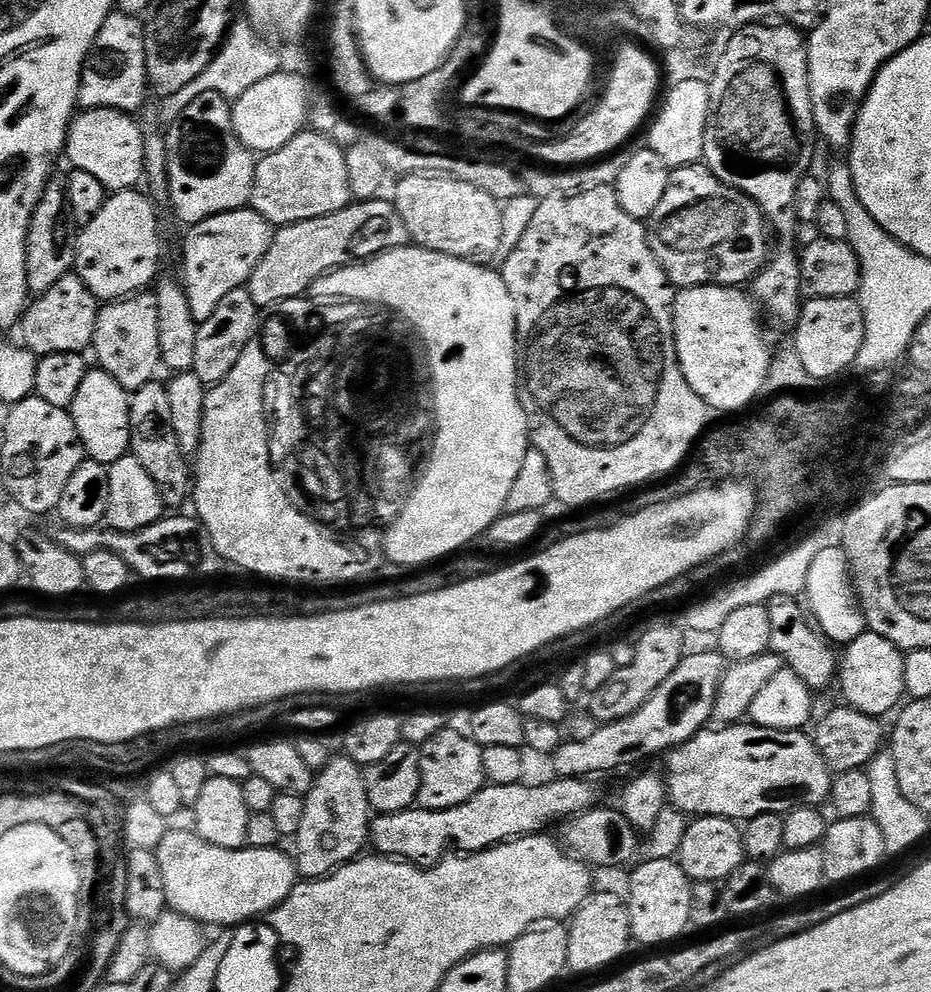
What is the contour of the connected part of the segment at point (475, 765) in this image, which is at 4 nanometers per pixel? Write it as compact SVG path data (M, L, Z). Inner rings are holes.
M445 730L432 736L420 748L420 789L416 804L426 810L450 810L470 802L486 786L482 754L484 749L471 735Z

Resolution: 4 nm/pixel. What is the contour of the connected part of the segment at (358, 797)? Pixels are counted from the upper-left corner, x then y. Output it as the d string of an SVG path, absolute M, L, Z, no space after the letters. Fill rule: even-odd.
M333 755L329 764L313 779L312 789L304 797L302 827L294 837L297 873L308 880L318 880L351 864L365 851L364 847L369 847L373 819L374 813L366 794L364 768L349 756Z

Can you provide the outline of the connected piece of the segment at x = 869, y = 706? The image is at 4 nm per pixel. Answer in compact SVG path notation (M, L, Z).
M864 631L854 642L850 642L843 649L838 660L838 685L844 691L847 707L857 708L862 714L884 718L887 712L895 713L901 707L905 699L904 691L904 658L905 653L896 648L886 638L882 638L876 632Z

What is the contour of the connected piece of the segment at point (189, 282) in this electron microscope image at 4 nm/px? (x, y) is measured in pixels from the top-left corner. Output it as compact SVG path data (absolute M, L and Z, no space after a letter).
M249 206L206 218L191 225L187 232L182 283L186 298L190 298L190 310L199 322L218 310L218 302L222 302L230 290L247 285L250 274L254 274L258 262L262 262L266 250L270 250L274 226Z

